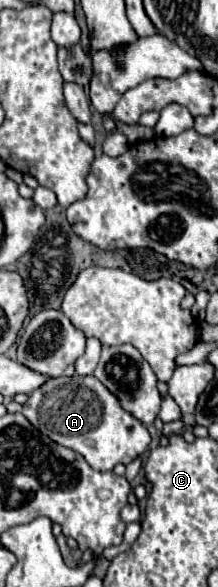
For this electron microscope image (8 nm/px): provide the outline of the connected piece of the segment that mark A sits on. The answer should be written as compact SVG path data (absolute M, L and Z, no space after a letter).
M93 375L47 379L29 395L21 413L51 441L85 457L95 471L111 471L117 463L129 465L141 457L151 443L147 427L125 411L121 401Z

